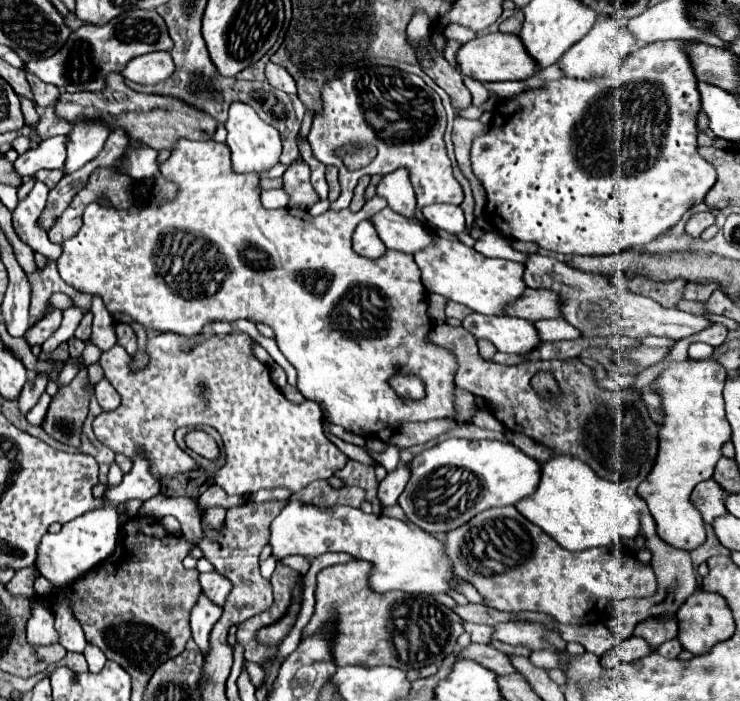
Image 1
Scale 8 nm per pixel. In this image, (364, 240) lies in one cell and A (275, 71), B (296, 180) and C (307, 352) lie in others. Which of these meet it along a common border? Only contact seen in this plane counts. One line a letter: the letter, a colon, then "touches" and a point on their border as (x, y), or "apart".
A: apart
B: apart
C: touches (358, 253)

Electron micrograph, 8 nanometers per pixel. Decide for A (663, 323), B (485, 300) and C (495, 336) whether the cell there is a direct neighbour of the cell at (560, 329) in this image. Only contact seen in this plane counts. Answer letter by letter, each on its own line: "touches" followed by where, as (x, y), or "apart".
A: touches (570, 324)
B: apart
C: touches (537, 332)

